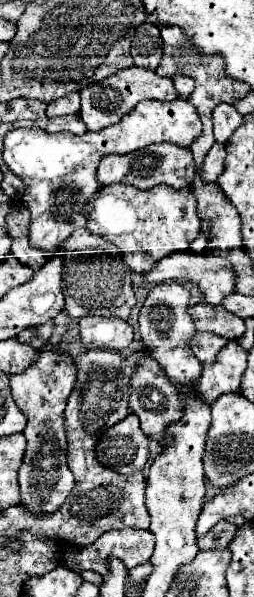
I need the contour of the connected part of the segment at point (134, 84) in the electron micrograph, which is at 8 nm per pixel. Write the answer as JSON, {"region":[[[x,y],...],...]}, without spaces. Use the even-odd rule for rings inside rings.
{"region":[[[128,67],[128,69],[122,69],[122,71],[106,77],[102,83],[92,83],[92,85],[80,89],[80,99],[82,99],[80,117],[86,123],[88,131],[102,131],[108,125],[118,123],[142,99],[174,101],[174,99],[178,99],[178,95],[172,87],[172,79],[160,77],[152,71],[144,71],[138,67]]]}

